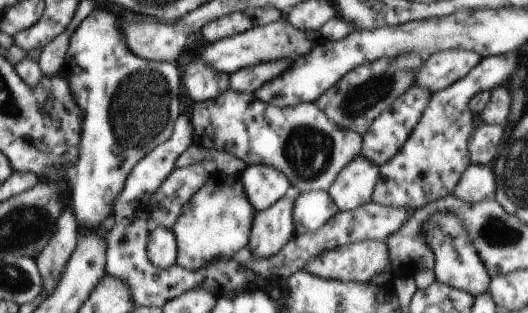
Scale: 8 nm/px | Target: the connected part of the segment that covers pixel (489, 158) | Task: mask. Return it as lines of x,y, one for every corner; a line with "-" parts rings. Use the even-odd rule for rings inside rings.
482,123
475,129
474,137
470,140
471,164
492,165
495,162
498,147
506,133
506,124

